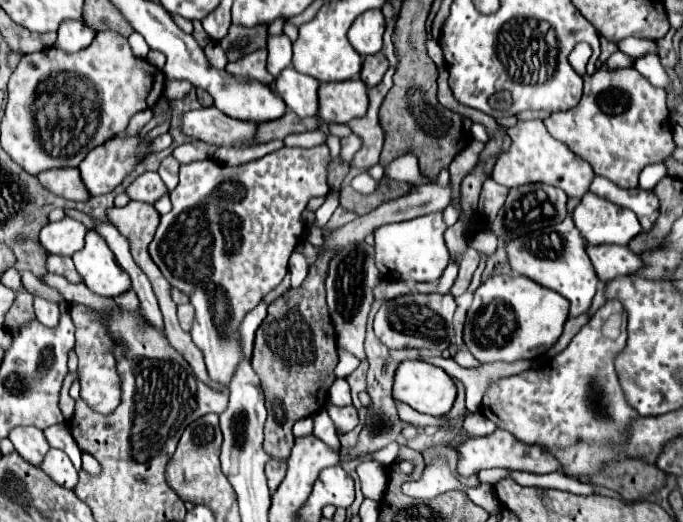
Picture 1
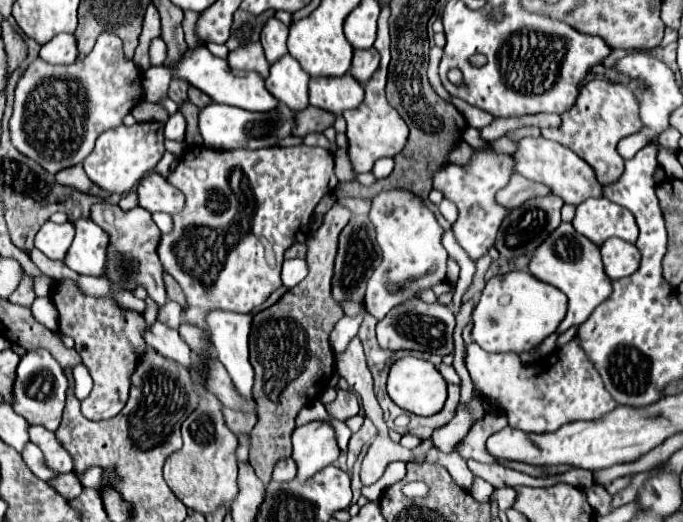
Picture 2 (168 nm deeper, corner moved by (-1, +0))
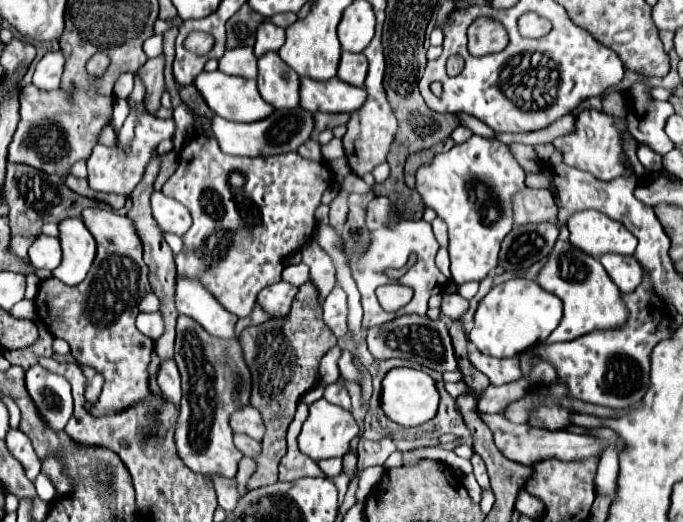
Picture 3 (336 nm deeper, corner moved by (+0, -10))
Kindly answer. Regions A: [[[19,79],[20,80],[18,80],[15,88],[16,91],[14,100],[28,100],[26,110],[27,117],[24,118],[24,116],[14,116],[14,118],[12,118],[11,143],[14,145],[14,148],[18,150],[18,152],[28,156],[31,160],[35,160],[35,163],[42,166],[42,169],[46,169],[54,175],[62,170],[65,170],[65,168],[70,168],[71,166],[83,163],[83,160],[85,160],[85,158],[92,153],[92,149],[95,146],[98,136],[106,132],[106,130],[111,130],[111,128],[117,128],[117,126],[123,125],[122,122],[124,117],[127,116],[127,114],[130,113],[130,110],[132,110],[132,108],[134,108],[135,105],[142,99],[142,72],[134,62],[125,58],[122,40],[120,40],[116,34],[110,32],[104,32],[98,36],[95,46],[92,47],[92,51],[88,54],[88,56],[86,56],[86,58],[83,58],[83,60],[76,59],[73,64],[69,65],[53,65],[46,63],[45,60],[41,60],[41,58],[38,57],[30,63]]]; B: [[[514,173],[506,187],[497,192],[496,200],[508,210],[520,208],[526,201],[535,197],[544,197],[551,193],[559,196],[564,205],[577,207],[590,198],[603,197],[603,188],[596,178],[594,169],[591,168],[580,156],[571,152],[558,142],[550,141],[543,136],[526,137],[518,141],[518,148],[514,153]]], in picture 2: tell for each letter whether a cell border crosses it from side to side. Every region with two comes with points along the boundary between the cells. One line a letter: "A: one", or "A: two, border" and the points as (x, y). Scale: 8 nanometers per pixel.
A: one
B: two, border (514, 173), (516, 172), (528, 179), (544, 183), (551, 192)

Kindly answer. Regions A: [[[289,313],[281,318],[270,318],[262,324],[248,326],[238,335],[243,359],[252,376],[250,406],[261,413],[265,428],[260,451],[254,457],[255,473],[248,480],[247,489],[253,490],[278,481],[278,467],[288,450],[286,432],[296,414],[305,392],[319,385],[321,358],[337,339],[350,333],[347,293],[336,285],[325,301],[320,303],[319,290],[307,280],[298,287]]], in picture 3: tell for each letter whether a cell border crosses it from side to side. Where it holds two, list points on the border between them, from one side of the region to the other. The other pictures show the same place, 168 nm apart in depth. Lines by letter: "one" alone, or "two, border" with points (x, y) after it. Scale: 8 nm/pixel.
A: two, border (322, 303), (322, 320), (337, 338)

